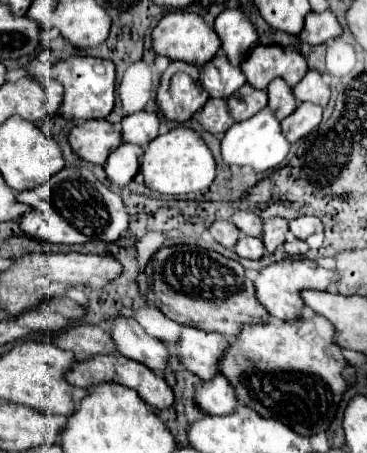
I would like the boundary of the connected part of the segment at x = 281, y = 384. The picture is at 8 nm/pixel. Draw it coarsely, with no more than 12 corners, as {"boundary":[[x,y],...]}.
{"boundary":[[320,315],[242,327],[220,371],[310,437],[350,387]]}

